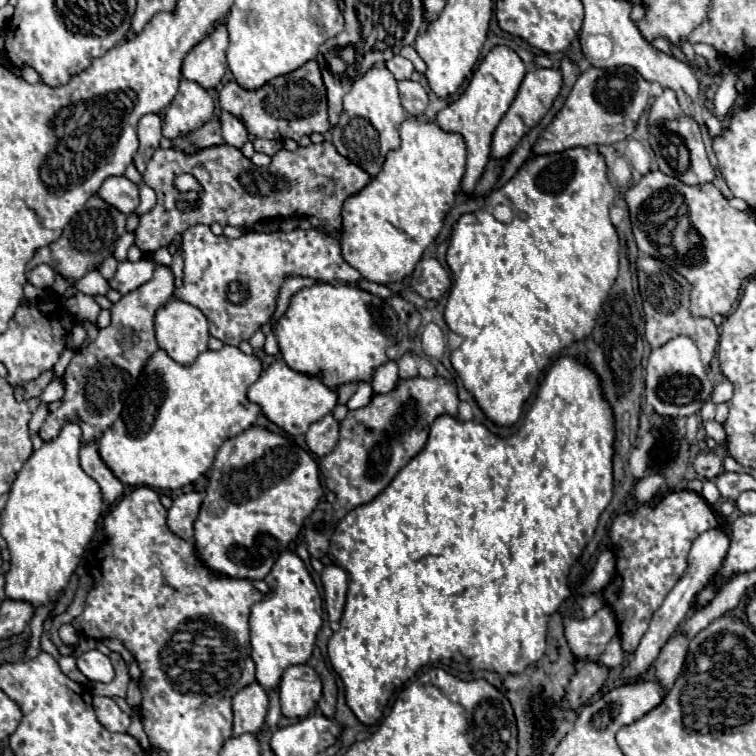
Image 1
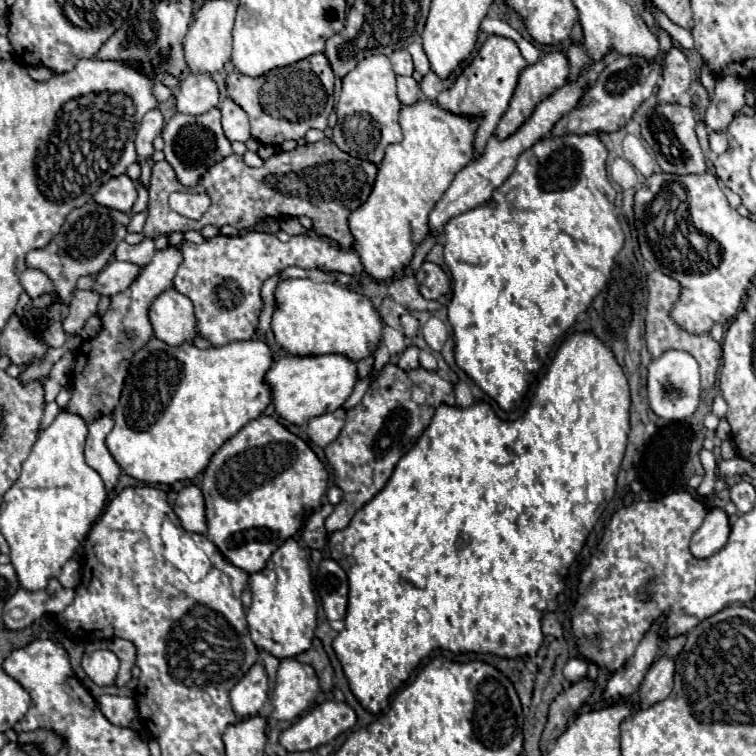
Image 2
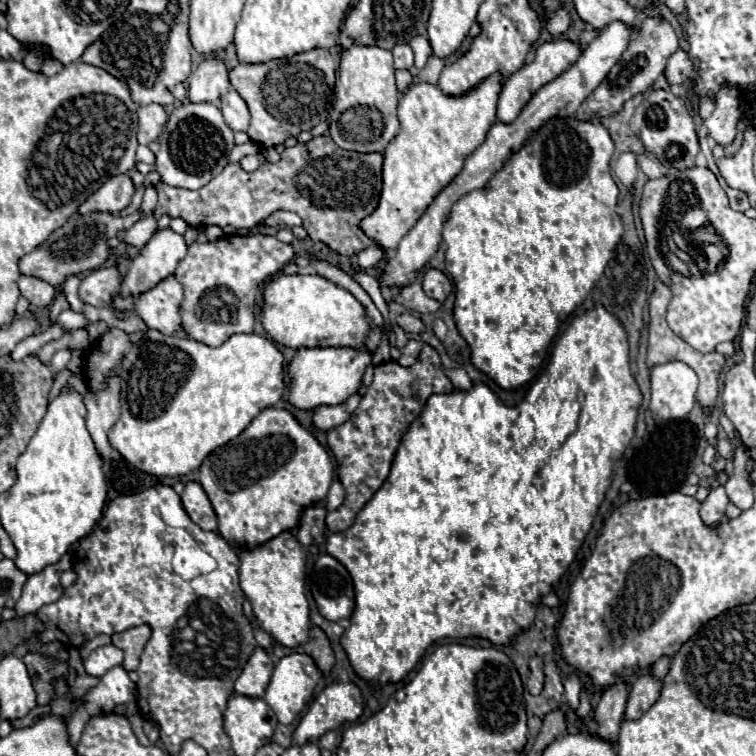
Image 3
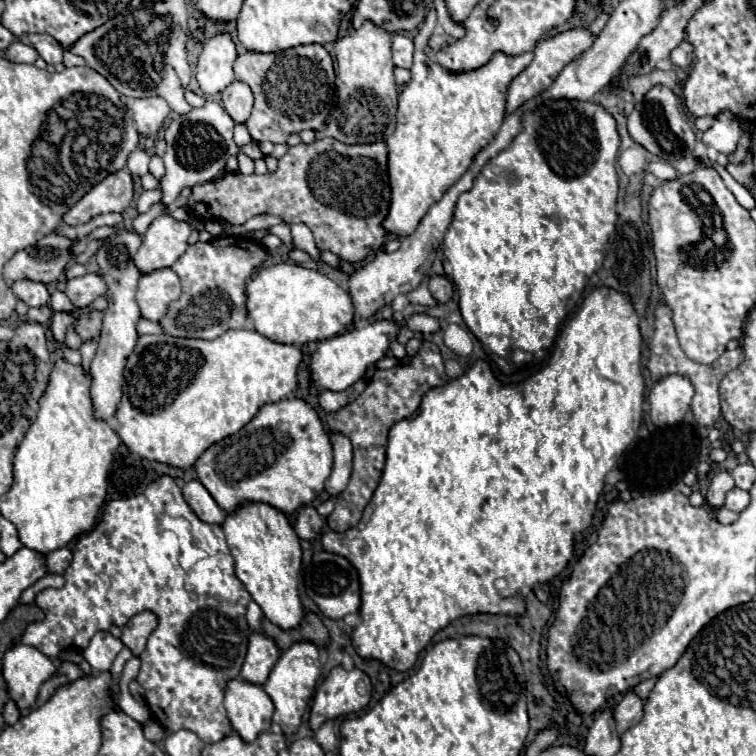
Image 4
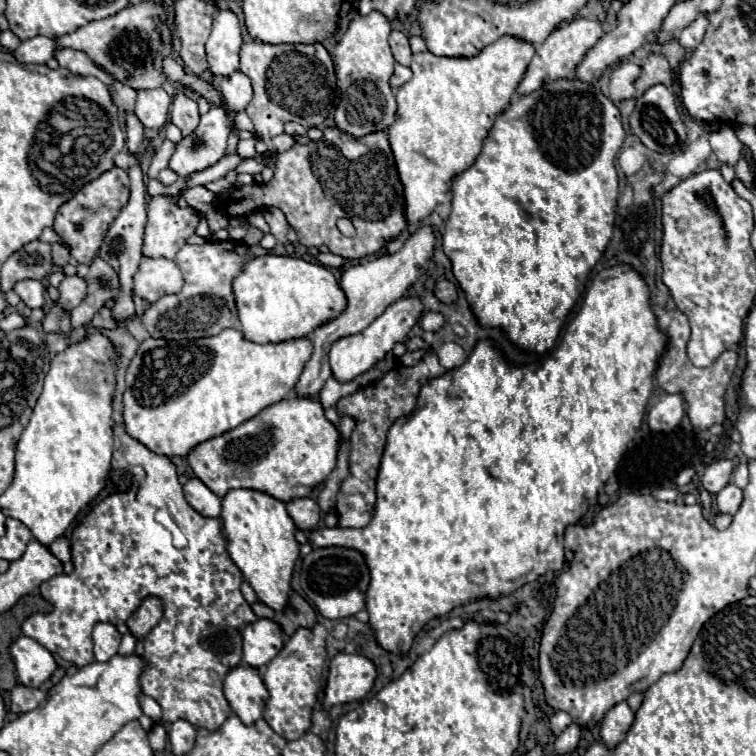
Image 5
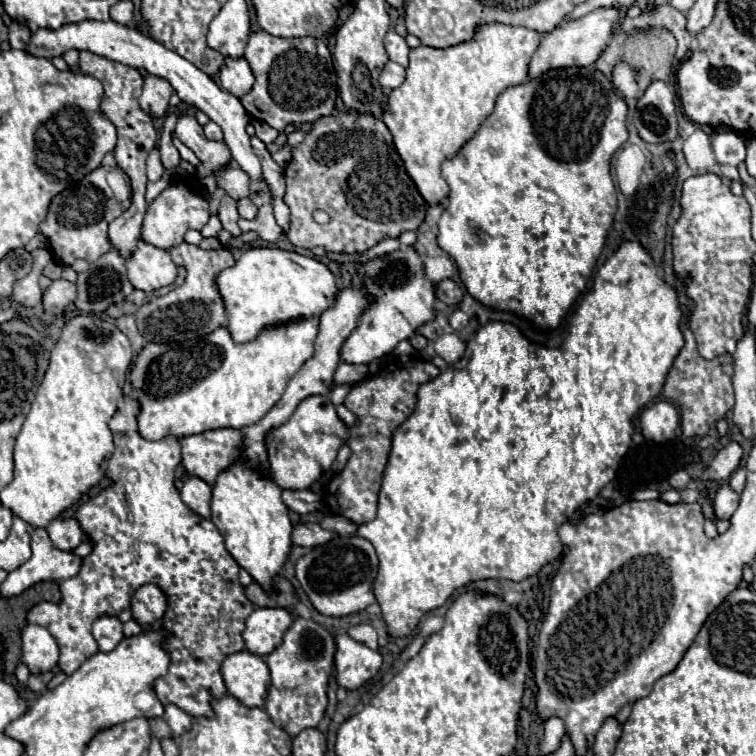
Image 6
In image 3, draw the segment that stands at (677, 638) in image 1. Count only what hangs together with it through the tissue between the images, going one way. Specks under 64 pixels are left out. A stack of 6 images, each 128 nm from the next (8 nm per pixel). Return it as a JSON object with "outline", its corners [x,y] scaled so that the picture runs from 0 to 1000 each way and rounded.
{"outline":[[[862,892],[847,894],[833,910],[833,923],[828,931],[828,950],[833,952],[847,950],[873,923],[876,907],[878,902],[873,897],[865,897]]]}

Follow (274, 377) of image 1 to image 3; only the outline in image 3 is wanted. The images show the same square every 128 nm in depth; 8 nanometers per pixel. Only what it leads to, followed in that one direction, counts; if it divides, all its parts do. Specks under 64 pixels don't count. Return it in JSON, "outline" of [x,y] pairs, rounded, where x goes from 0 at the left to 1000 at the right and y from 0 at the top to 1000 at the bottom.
{"outline":[[[397,460],[378,487],[384,497],[381,532],[394,542],[415,542],[418,537],[452,534],[479,511],[479,497],[487,481],[489,468],[481,460]]]}

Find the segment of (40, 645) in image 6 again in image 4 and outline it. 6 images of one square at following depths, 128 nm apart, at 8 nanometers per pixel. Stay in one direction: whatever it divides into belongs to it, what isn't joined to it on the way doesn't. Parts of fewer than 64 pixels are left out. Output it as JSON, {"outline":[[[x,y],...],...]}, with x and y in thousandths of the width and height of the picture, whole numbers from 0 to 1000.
{"outline":[[[24,852],[5,865],[3,894],[11,907],[11,921],[26,939],[45,934],[53,907],[71,889],[71,876],[42,854]]]}

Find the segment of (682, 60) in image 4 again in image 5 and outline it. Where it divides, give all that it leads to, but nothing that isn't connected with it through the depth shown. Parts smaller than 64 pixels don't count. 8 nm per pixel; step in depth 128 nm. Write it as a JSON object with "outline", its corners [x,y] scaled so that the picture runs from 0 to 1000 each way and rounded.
{"outline":[[[926,19],[910,37],[899,40],[897,42],[897,56],[902,63],[907,66],[918,66],[929,50],[931,50],[931,42],[934,42],[934,34],[937,34],[937,26],[934,26],[934,19]]]}

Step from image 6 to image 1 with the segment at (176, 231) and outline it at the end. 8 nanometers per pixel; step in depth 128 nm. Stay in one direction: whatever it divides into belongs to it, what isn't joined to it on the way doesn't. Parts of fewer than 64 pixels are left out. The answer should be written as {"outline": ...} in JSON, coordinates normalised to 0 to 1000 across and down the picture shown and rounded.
{"outline":[[[206,352],[204,368],[177,386],[164,389],[148,407],[148,426],[143,434],[135,434],[130,439],[130,447],[116,455],[111,463],[106,463],[93,484],[87,487],[87,495],[82,500],[85,505],[85,526],[82,537],[74,545],[66,545],[53,566],[53,577],[58,585],[71,582],[79,574],[79,566],[90,558],[101,558],[108,566],[108,585],[119,587],[132,582],[140,566],[146,566],[161,540],[161,516],[172,513],[185,492],[190,489],[190,481],[196,474],[209,463],[209,452],[204,444],[204,418],[206,410],[217,407],[230,392],[230,365],[228,357],[220,352]]]}

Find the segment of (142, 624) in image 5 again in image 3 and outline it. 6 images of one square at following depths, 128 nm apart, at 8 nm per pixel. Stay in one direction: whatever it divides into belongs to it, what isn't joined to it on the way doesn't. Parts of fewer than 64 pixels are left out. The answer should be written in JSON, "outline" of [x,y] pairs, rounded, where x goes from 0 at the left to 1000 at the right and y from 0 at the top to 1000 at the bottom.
{"outline":[[[196,828],[172,831],[161,839],[148,839],[148,852],[164,862],[161,881],[164,881],[167,889],[175,889],[175,886],[183,884],[183,873],[185,873],[185,865],[188,865],[196,844],[198,844]]]}

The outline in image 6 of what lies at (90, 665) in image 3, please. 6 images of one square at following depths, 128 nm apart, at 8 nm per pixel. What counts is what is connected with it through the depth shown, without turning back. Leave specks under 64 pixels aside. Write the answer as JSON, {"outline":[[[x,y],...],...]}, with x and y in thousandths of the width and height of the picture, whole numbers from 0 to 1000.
{"outline":[[[135,815],[122,825],[122,839],[130,849],[132,862],[148,862],[148,857],[153,857],[153,852],[159,852],[164,844],[161,823],[151,815]]]}

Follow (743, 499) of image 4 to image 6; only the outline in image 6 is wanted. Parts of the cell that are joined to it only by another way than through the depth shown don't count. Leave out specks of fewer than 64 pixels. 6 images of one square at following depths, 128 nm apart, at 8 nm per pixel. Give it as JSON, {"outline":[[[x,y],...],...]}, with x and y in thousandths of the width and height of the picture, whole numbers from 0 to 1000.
{"outline":[[[955,638],[947,656],[944,656],[944,680],[947,680],[947,685],[966,685],[974,675],[974,664],[976,664],[974,651],[966,646],[963,638]]]}

